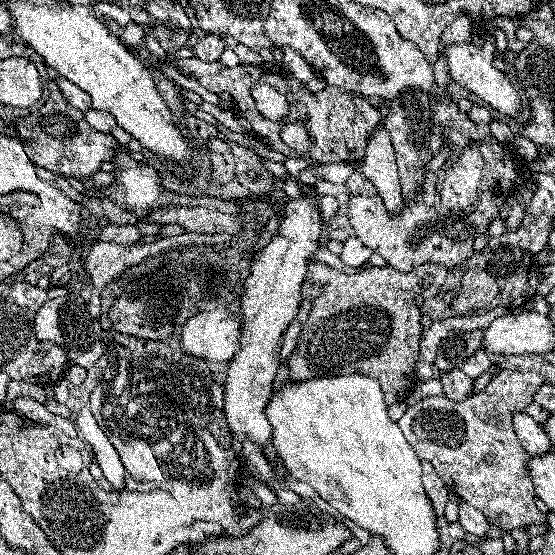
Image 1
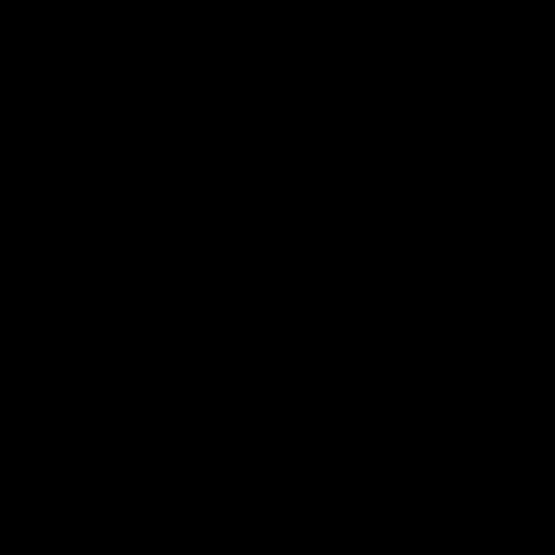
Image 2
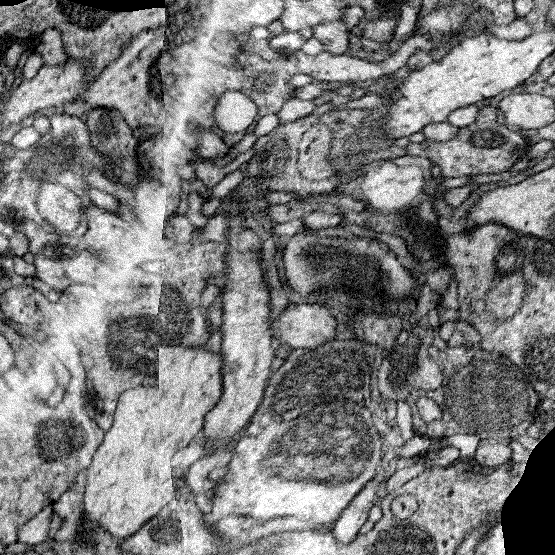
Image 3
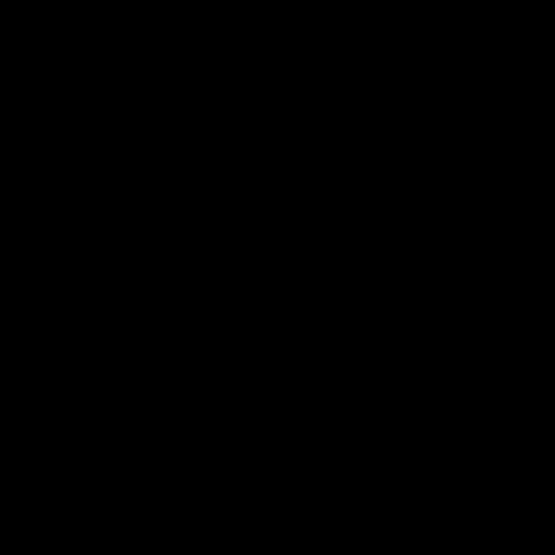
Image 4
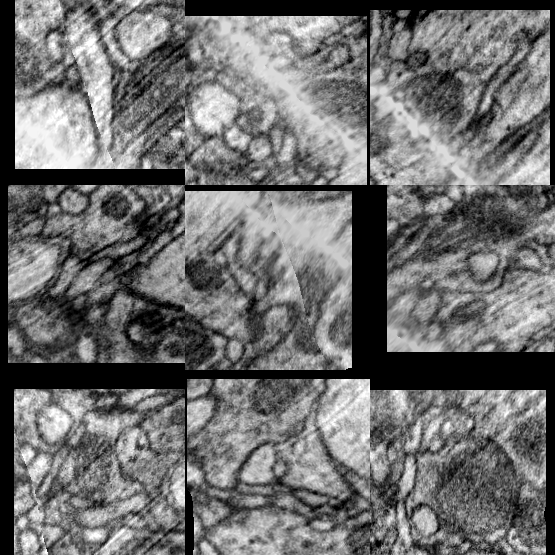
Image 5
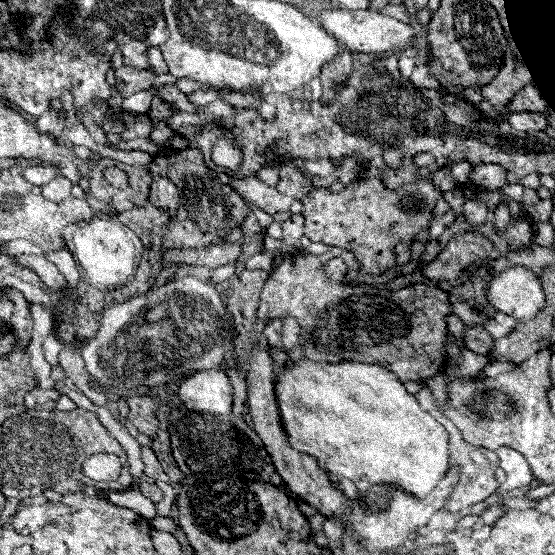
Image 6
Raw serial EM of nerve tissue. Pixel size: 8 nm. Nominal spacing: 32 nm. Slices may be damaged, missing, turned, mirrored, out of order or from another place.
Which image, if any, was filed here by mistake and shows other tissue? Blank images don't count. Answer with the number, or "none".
none

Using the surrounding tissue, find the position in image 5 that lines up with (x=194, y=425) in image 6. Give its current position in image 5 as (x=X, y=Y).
(x=173, y=60)

